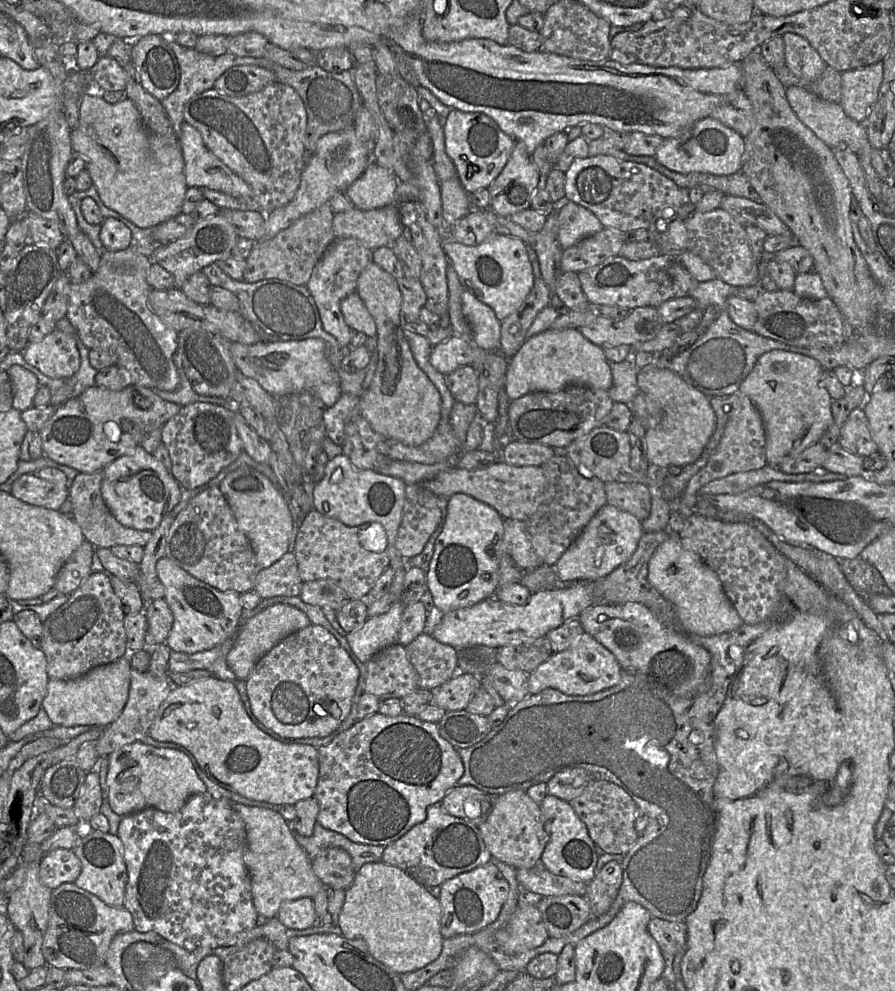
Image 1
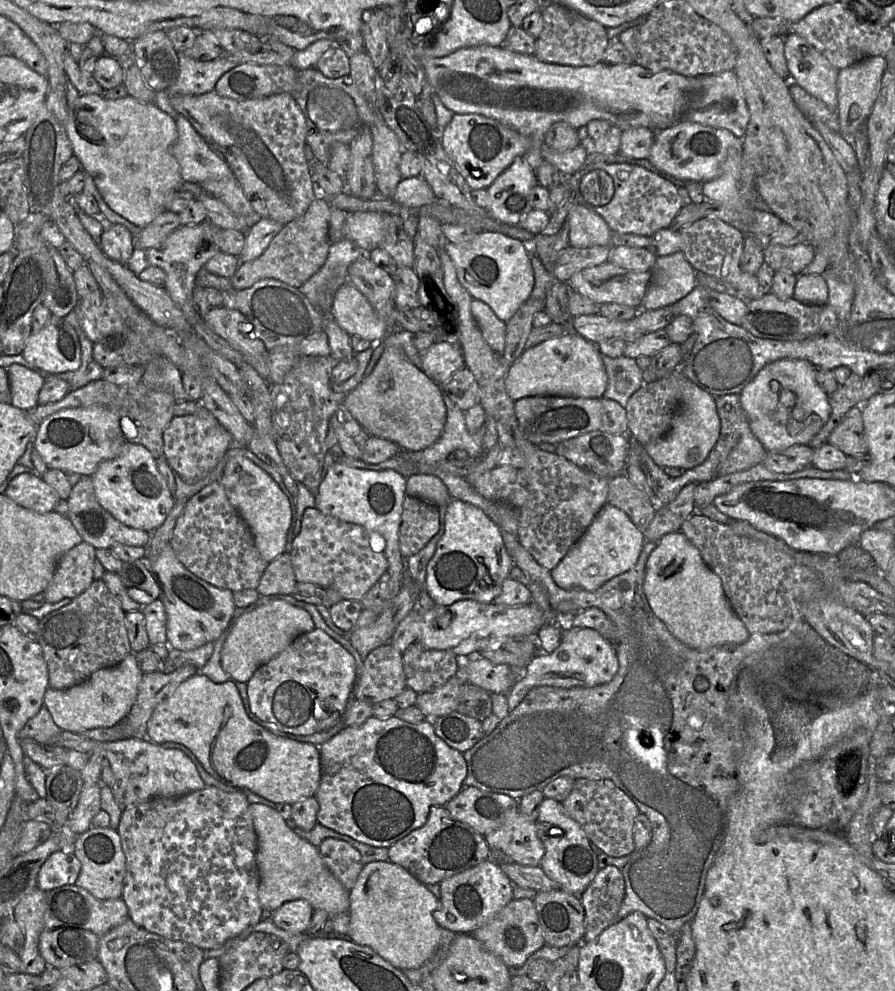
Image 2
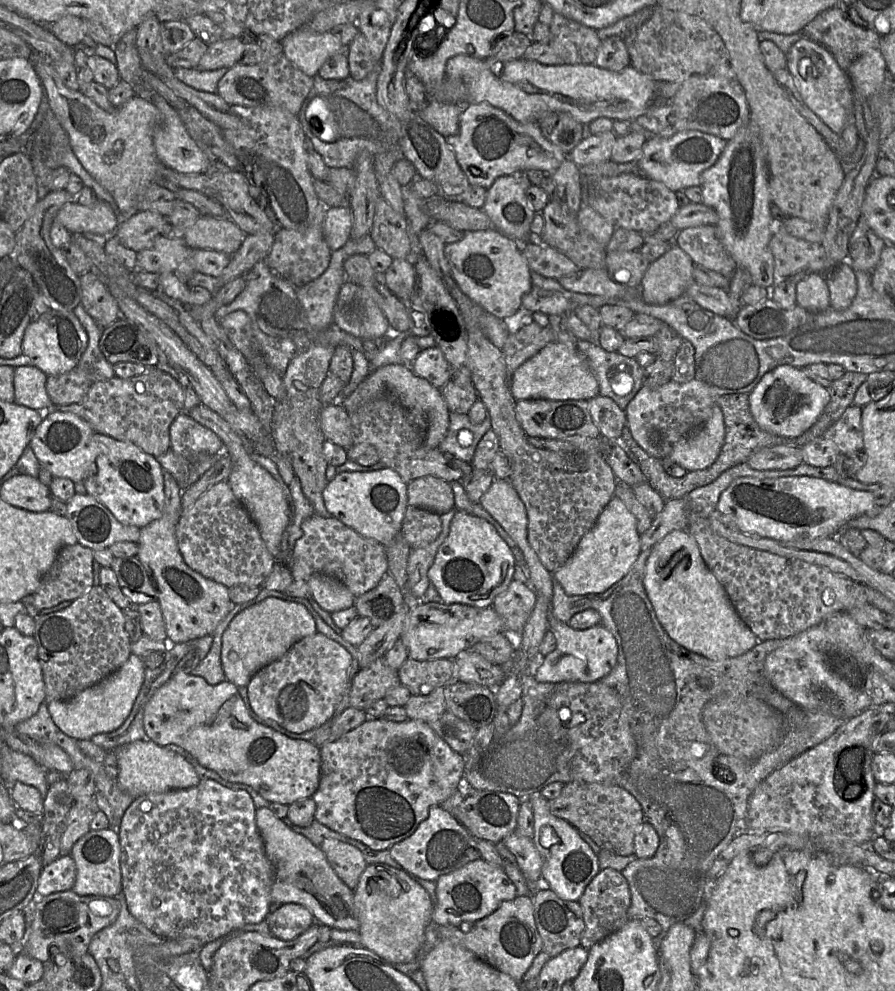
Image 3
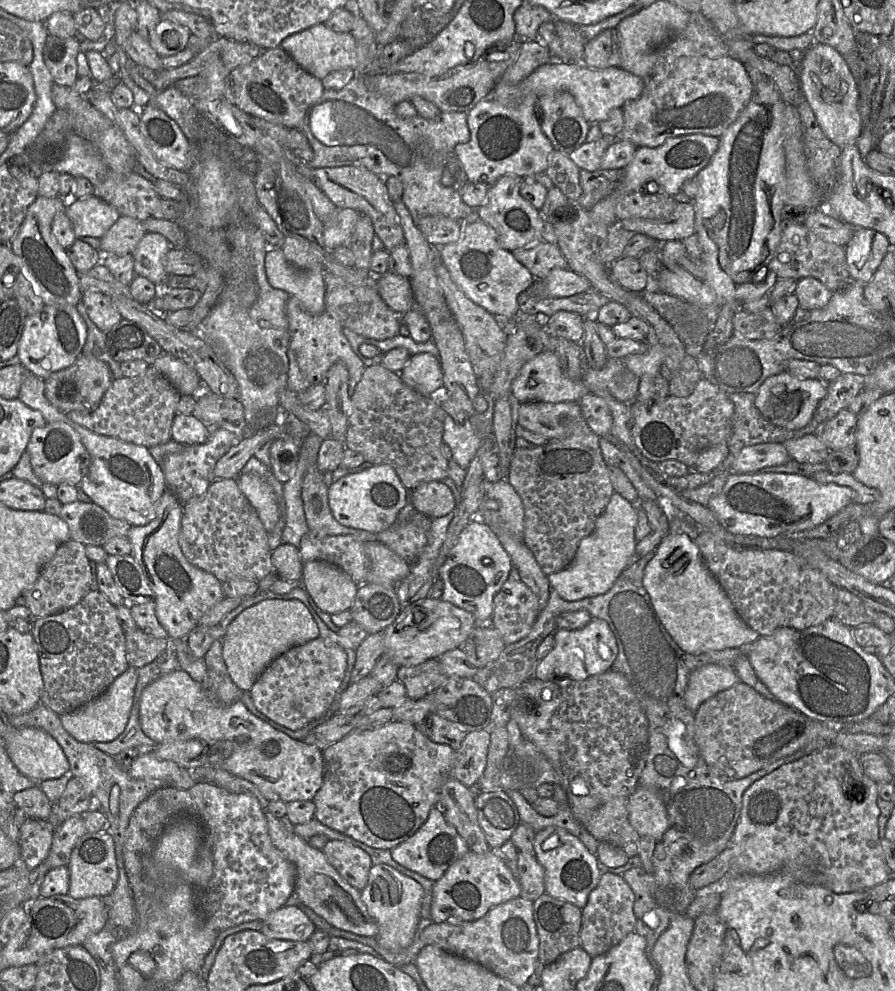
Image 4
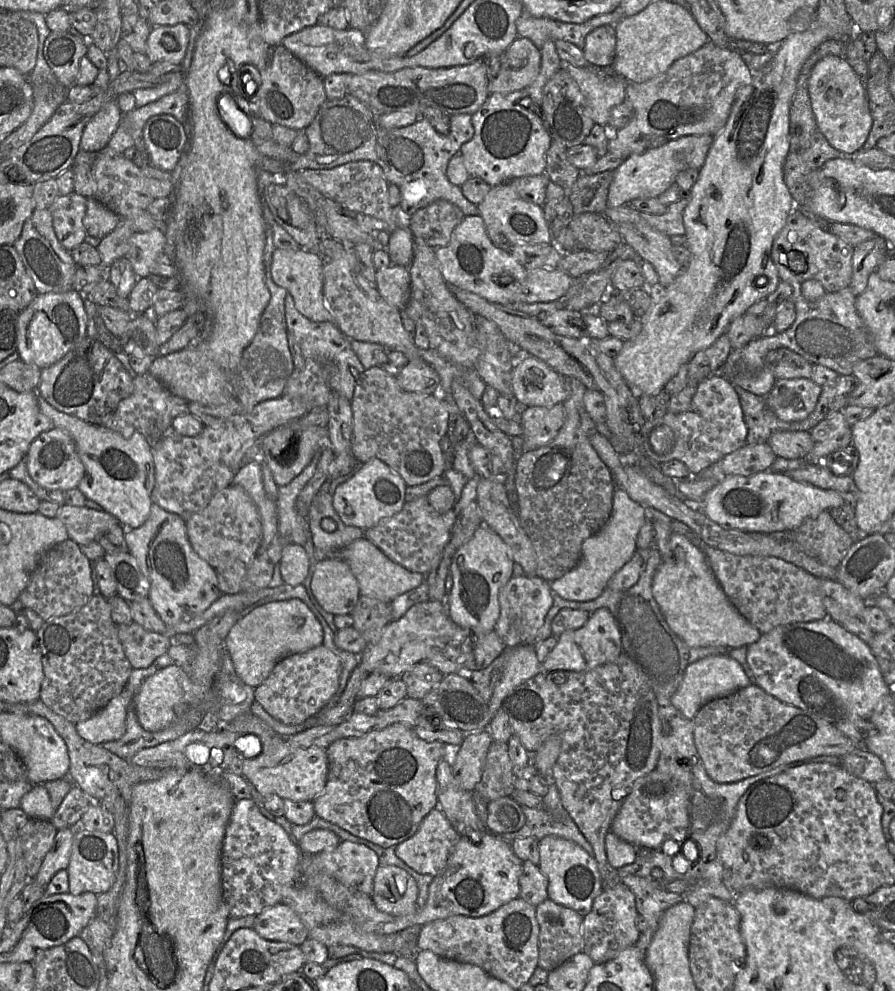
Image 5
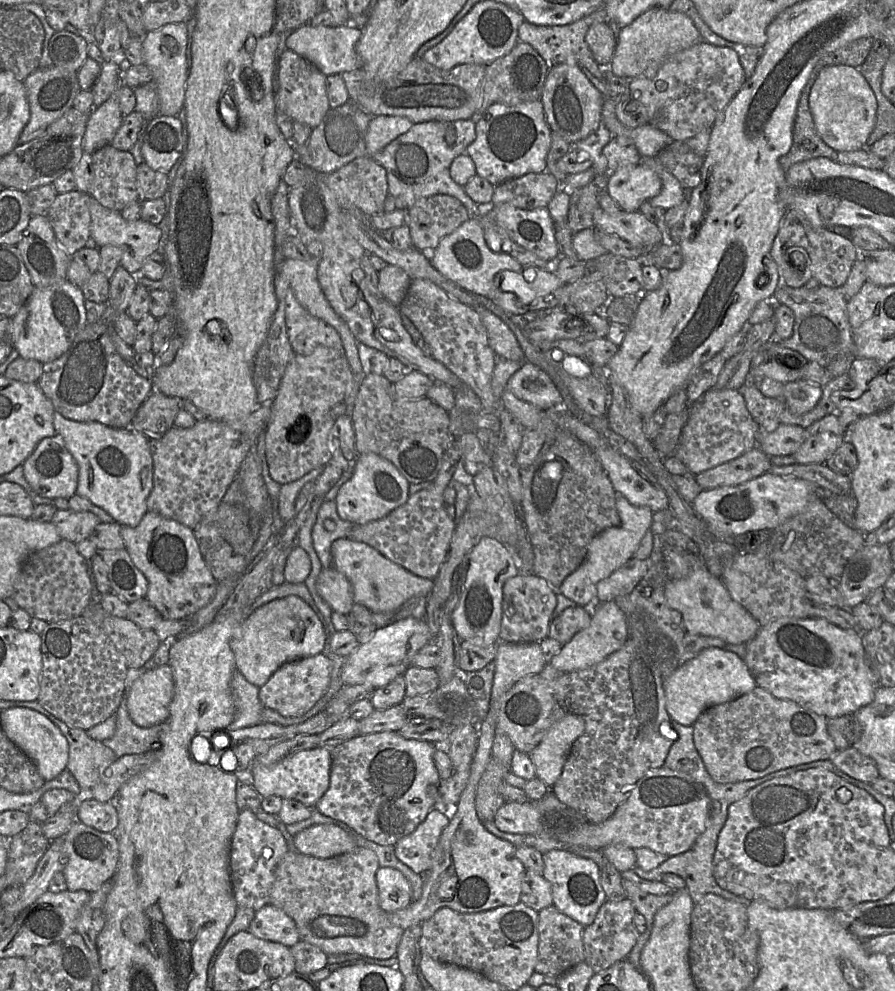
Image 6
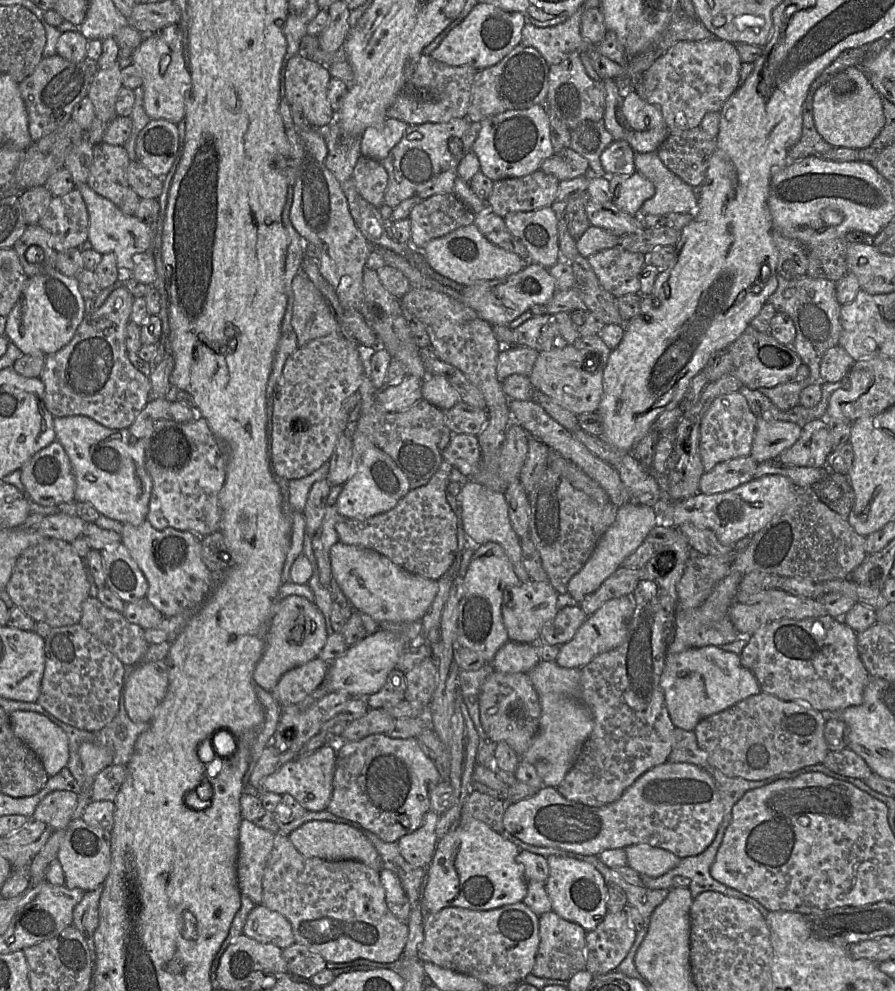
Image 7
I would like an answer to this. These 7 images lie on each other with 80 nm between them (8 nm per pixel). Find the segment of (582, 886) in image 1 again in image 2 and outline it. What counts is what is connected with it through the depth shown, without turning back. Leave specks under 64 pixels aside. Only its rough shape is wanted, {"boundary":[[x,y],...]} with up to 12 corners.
{"boundary":[[497,864],[512,884],[537,892],[559,889],[540,865]]}

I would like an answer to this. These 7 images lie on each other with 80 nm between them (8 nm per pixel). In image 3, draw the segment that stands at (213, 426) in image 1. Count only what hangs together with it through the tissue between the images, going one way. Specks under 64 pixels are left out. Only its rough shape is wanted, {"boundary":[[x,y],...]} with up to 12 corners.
{"boundary":[[186,413],[169,427],[170,450],[219,455],[223,442]]}

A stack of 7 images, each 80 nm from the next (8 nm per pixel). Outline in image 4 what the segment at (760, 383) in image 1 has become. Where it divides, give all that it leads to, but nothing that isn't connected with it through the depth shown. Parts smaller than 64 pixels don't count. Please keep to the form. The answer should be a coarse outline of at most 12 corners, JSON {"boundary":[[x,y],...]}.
{"boundary":[[784,370],[768,377],[755,406],[773,425],[798,430],[826,393],[822,380]]}

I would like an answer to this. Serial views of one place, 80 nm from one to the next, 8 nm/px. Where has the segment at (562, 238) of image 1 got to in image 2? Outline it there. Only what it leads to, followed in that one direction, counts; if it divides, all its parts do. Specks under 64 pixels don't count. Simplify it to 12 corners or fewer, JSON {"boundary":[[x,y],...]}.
{"boundary":[[574,203],[569,245],[611,244],[612,230],[595,211]]}

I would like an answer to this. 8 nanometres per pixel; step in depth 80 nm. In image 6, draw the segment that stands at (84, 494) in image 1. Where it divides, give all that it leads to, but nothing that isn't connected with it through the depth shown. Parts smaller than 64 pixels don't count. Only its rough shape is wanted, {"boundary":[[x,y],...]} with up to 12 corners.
{"boundary":[[58,510],[51,523],[77,544],[101,521],[91,511]]}

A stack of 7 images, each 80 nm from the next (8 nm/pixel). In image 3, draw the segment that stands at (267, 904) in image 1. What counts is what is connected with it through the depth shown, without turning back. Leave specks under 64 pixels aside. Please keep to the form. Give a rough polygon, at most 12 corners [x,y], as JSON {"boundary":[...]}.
{"boundary":[[256,809],[272,905],[358,931],[353,890],[321,848]]}

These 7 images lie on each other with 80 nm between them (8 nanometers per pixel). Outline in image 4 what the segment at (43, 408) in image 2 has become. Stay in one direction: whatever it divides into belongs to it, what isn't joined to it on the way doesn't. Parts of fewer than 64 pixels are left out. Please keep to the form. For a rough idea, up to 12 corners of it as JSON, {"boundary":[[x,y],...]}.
{"boundary":[[149,366],[114,379],[95,410],[64,413],[150,448],[171,440],[179,391]]}

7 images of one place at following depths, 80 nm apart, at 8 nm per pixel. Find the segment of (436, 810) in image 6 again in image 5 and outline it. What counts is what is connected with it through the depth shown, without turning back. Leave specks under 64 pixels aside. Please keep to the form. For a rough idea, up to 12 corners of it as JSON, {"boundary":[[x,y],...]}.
{"boundary":[[437,805],[395,855],[437,876],[460,839]]}

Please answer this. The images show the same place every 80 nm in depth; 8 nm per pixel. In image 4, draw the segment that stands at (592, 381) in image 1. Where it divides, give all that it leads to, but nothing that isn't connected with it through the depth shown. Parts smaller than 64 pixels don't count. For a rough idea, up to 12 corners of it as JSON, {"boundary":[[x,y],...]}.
{"boundary":[[554,351],[526,362],[511,391],[520,403],[578,402],[590,393]]}

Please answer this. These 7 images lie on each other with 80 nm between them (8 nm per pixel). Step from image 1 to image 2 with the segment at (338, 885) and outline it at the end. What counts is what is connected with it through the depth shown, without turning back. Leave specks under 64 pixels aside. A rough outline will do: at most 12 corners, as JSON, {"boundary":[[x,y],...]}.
{"boundary":[[327,838],[319,852],[350,891],[364,867],[359,851]]}

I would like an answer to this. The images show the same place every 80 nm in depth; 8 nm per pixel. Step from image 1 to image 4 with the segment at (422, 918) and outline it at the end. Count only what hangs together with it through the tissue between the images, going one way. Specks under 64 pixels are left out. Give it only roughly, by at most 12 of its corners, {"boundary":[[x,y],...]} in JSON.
{"boundary":[[386,864],[371,867],[361,899],[376,939],[412,943],[422,886]]}

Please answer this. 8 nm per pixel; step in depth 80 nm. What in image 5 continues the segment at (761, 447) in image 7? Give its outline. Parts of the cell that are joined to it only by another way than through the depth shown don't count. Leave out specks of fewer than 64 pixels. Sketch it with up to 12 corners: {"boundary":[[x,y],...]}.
{"boundary":[[778,431],[767,440],[777,457],[805,459],[809,431]]}

